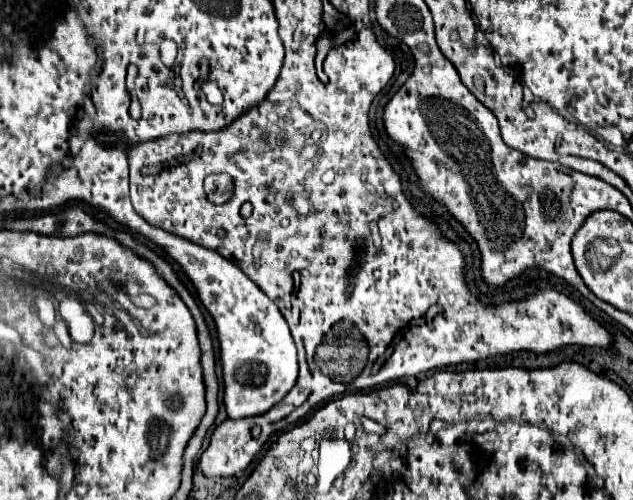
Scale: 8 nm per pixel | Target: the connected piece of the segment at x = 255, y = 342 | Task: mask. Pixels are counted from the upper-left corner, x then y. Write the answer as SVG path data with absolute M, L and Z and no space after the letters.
M232 261L216 263L216 267L208 267L208 263L196 263L192 267L200 279L192 279L202 305L214 317L218 339L220 339L220 357L224 369L224 403L230 419L244 419L266 413L274 407L282 397L294 387L298 377L298 361L296 361L296 345L290 335L288 323L284 321L278 307L258 289L254 281L250 281Z

